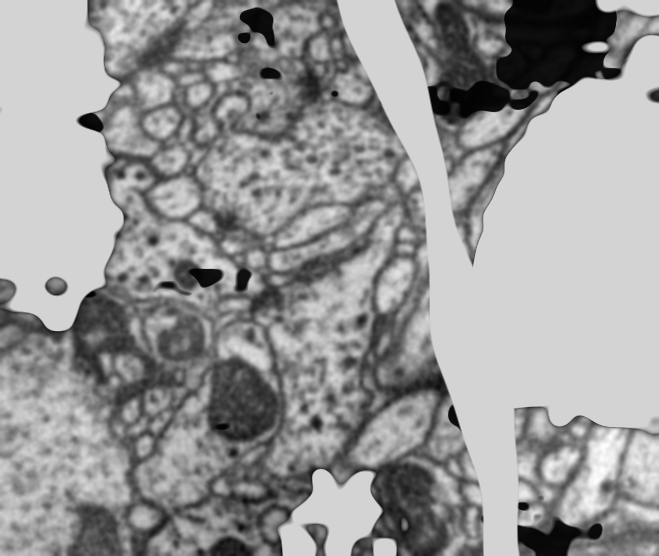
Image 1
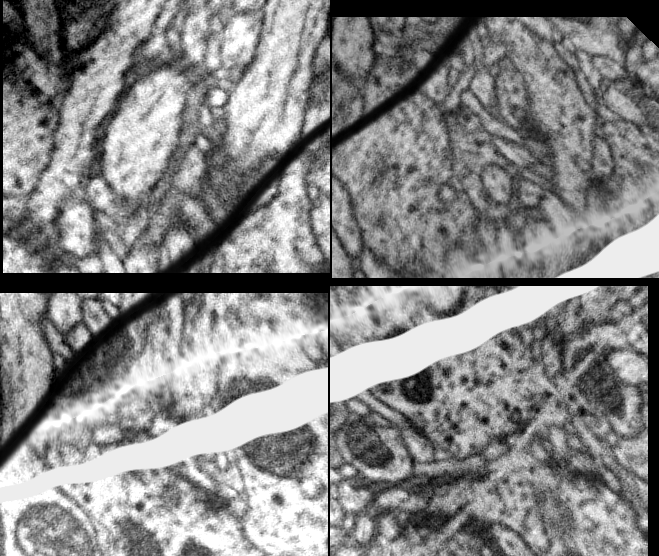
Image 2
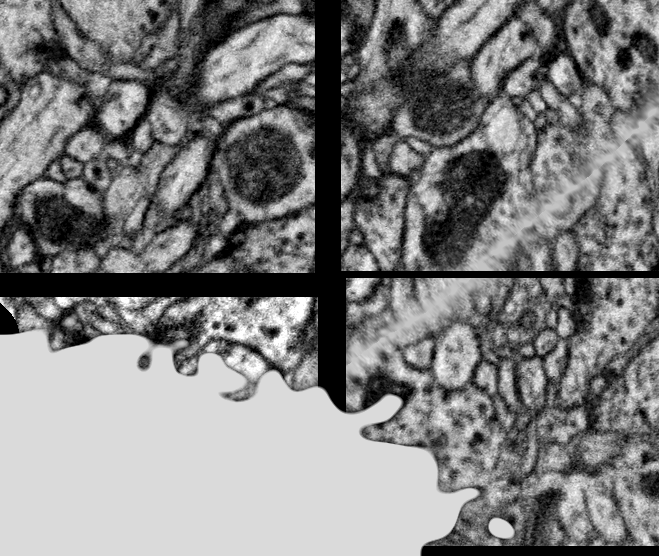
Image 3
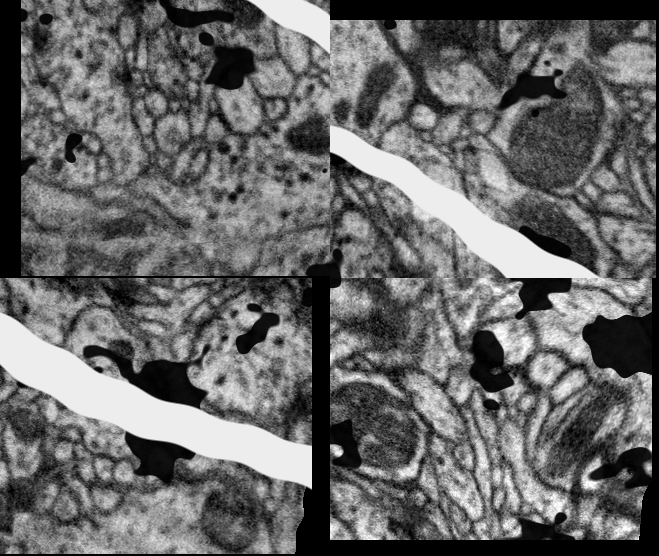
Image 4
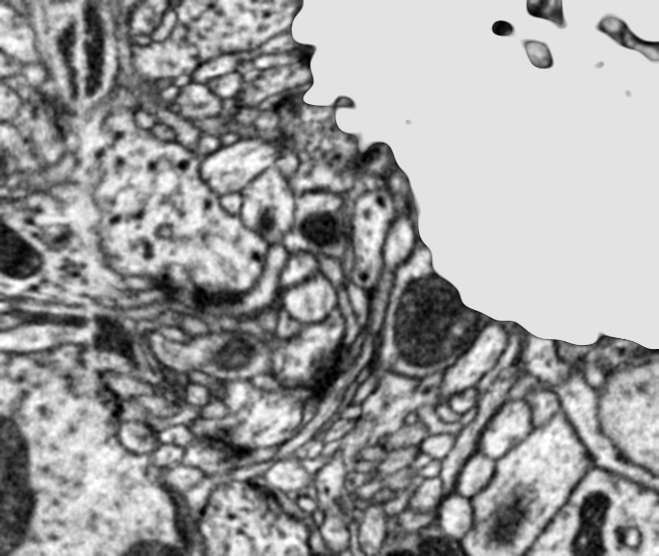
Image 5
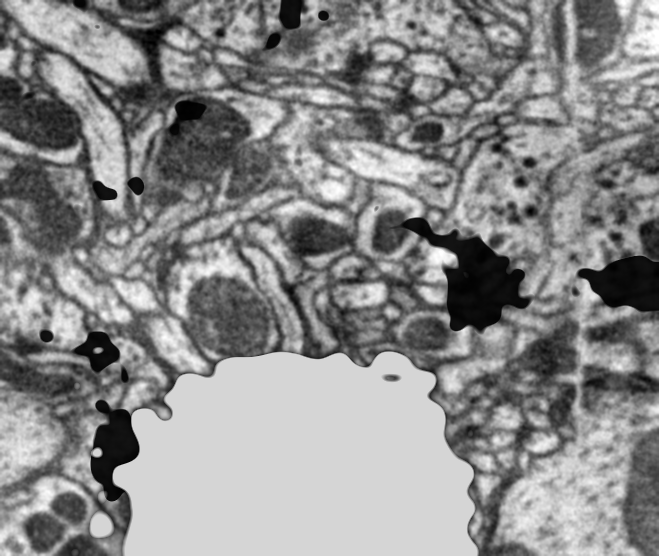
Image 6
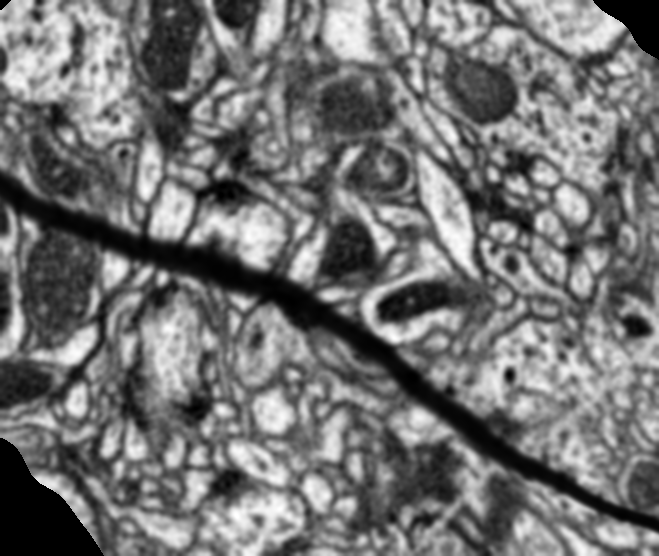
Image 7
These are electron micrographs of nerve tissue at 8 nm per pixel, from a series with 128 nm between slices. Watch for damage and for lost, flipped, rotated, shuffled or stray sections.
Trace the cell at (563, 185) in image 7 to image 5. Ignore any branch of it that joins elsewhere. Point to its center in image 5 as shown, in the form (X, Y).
(225, 65)

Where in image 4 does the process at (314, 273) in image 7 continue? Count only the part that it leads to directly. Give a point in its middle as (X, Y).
(637, 240)

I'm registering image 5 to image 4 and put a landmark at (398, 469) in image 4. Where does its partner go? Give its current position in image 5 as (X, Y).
(398, 346)

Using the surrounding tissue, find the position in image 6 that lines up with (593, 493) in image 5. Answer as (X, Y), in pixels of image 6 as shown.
(69, 500)

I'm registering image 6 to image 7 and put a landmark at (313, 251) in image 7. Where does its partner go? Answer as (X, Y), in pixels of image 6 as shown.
(276, 246)

